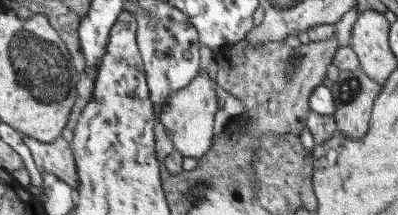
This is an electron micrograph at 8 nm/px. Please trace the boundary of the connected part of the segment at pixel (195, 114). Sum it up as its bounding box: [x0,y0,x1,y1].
[159,71,219,160]

